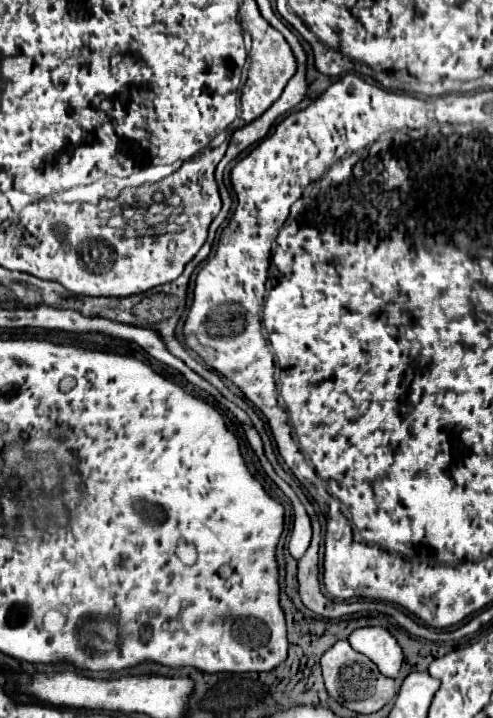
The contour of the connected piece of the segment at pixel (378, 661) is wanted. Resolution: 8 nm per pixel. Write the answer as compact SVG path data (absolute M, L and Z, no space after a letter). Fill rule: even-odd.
M366 626L358 628L350 634L350 644L356 648L356 652L368 656L384 676L396 678L398 670L402 666L404 654L398 646L396 638L390 634L390 630L382 626Z

